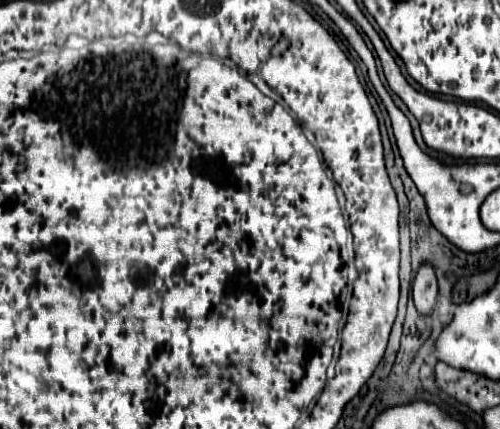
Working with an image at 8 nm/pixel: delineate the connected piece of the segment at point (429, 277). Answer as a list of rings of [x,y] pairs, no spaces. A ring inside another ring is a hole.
[[[421,266],[413,278],[413,300],[421,316],[429,316],[433,312],[437,300],[437,278],[433,278],[433,270],[429,270],[429,266]]]

